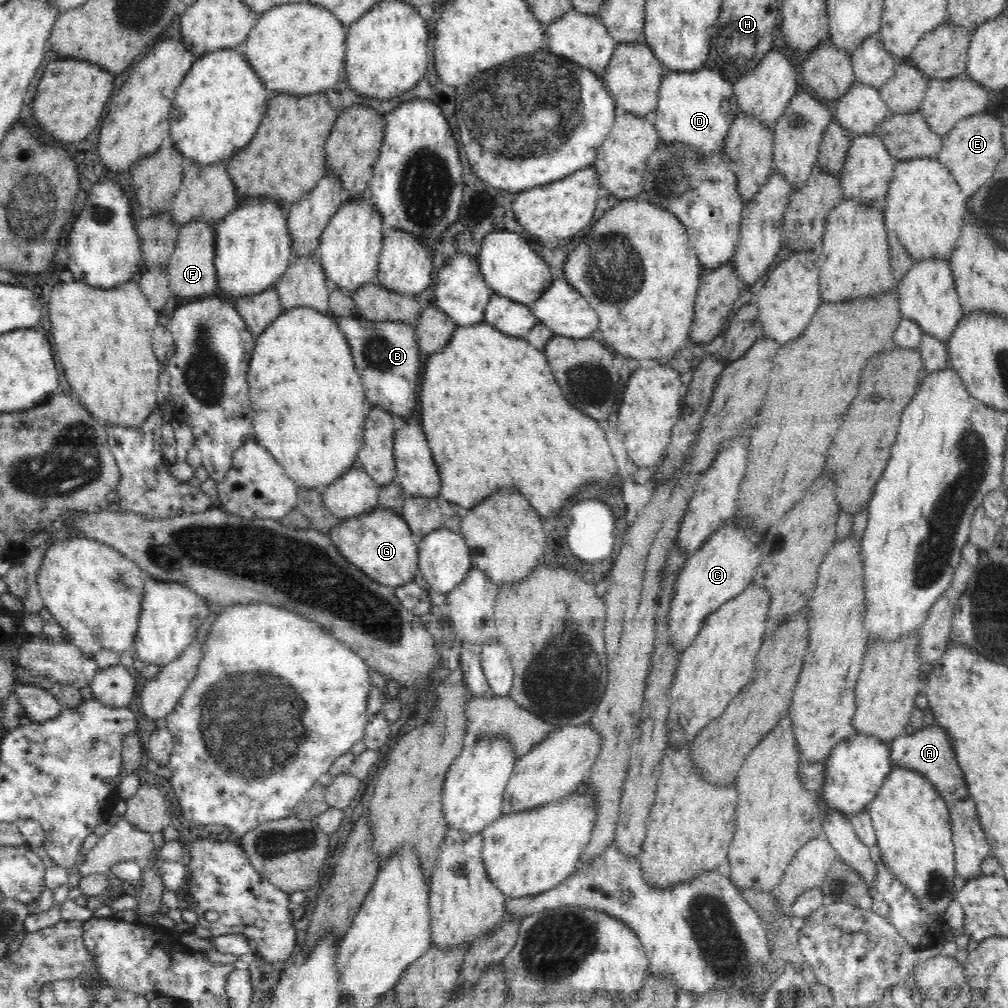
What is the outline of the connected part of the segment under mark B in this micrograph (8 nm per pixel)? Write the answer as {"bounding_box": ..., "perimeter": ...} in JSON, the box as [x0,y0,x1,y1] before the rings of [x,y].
{"bounding_box":[336,317,420,420],"perimeter":[[[338,317],[336,320],[350,345],[370,406],[380,407],[398,420],[409,416],[418,402],[416,396],[420,380],[420,349],[414,325],[382,320],[372,322],[363,317]]]}

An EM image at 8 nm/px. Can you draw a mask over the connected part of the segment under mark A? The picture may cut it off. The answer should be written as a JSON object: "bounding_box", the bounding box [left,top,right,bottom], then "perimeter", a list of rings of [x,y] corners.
{"bounding_box":[888,724,990,880],"perimeter":[[[934,724],[919,729],[915,734],[898,736],[888,746],[891,752],[890,760],[894,763],[894,766],[918,772],[944,798],[951,822],[957,875],[964,880],[980,875],[981,864],[990,854],[989,844],[985,832],[981,828],[974,802],[970,798],[970,792],[964,784],[964,778],[962,778],[964,772],[960,770],[960,766],[956,762],[951,738],[948,737],[942,727],[938,728]]]}

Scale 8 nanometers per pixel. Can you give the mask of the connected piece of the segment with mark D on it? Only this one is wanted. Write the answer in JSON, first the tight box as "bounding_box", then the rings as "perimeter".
{"bounding_box":[653,65,741,159],"perimeter":[[[704,65],[695,71],[666,71],[659,86],[658,104],[653,119],[658,136],[664,143],[684,143],[700,159],[723,150],[732,121],[741,112],[733,84],[716,69]]]}

